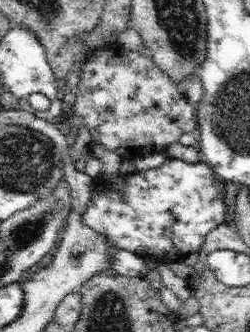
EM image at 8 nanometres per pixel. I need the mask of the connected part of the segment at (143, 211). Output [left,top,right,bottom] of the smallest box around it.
[80,158,225,263]

